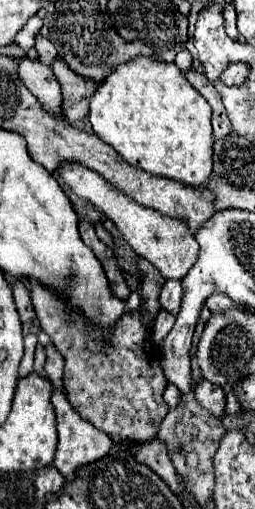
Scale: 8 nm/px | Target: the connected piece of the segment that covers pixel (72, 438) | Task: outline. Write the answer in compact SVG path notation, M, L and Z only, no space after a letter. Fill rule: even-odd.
M54 390L52 404L56 408L56 420L58 420L58 450L56 450L56 456L54 456L54 466L60 470L60 474L66 480L74 480L78 468L82 468L90 462L96 462L98 458L104 458L110 452L114 442L106 432L94 428L88 420L84 420L78 412L74 412L74 408L66 400L64 392Z

